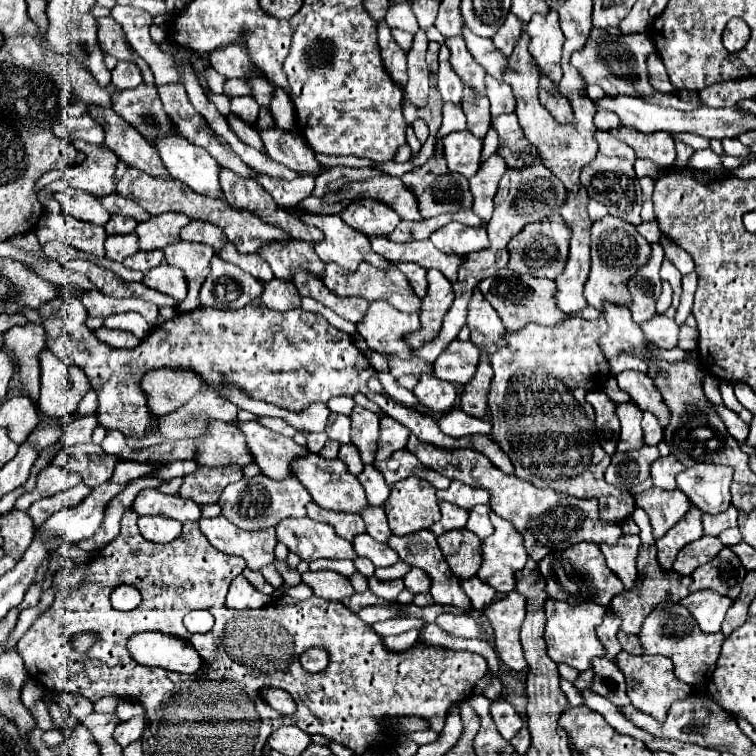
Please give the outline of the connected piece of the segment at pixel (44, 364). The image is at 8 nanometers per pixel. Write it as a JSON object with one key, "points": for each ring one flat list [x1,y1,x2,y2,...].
{"points":[[43,349,39,353,41,365,41,397,39,411,47,417,67,417,77,411,79,401,91,389,87,375,75,365,63,363,55,353]]}

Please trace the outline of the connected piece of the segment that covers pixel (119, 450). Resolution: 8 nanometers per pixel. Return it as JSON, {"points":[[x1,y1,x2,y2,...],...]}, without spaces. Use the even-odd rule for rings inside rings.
{"points":[[107,431,107,437,105,441,101,443,105,453,111,453,111,455,119,455,121,459,127,459,131,457,131,449,127,449,125,445,125,435,121,431]]}

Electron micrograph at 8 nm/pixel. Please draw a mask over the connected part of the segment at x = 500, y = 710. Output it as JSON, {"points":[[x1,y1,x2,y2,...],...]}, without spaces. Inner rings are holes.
{"points":[[495,701,495,703,491,705,491,717,493,717,499,733,501,733,507,741,523,727,521,717,517,715,517,711,515,711,507,701]]}

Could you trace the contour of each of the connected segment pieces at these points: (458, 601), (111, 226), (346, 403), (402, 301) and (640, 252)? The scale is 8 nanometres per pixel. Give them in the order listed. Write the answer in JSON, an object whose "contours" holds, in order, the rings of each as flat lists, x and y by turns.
{"contours":[[[421,529,417,533,409,533,409,535,403,535,403,537,395,537,391,535,389,541,387,541,401,557,401,561,407,561,411,567,419,567,423,569,429,579,431,579,431,589,429,593,433,595,433,601,439,603,439,605,457,605,457,607,471,607,467,595,463,595,461,591,461,583,459,583,459,577,449,569,447,561,443,559,443,553,437,545,437,537,429,531,429,529]],[[111,215,111,219,107,221,107,225,105,225,105,229,107,229,107,233,109,235,113,235,113,233,121,233,121,235,125,235,125,233,133,233,135,231,135,219,131,219,131,217,123,217,123,215]],[[331,397,329,399,329,410,333,413,343,413,343,415,349,415,355,407,355,401,351,397]],[[327,263,325,273,323,273,323,283,335,291,341,297,347,295,359,295,367,301,377,301,377,299,385,299,389,301,393,307,399,307,399,311,405,313,419,313,421,311,421,299,417,299,417,295,411,291,411,285,407,283,407,277,397,269,397,265,389,263,387,269,377,269,369,263,361,263,357,267,357,271,343,271,343,267]],[[603,217,593,223,591,229,591,273,589,281,585,283,585,299,595,309,603,307,603,301,613,301,617,305,627,305,627,281,635,275,635,271,649,259,651,247,649,243,637,233,637,229,617,217]]]}

